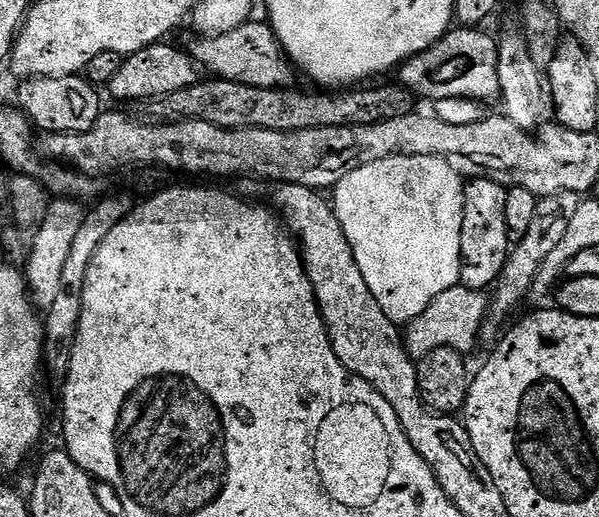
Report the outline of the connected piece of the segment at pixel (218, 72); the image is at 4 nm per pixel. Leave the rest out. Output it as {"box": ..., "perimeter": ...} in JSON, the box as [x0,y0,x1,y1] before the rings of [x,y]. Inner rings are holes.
{"box":[189,20,297,90],"perimeter":[[[252,20],[233,32],[225,32],[221,36],[199,36],[189,46],[189,53],[195,59],[196,67],[202,68],[208,75],[224,78],[237,84],[249,84],[253,88],[269,88],[278,90],[292,85],[297,78],[297,71],[290,58],[277,40],[275,31],[266,21]]]}

